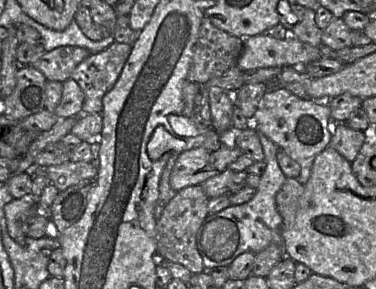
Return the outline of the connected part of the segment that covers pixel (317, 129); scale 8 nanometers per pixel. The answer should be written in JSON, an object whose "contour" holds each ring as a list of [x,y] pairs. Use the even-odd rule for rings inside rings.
{"contour":[[[284,88],[269,89],[249,120],[257,133],[264,134],[300,165],[297,180],[305,185],[310,178],[316,156],[329,146],[332,138],[334,122],[330,118],[329,106],[311,99],[302,99]]]}

